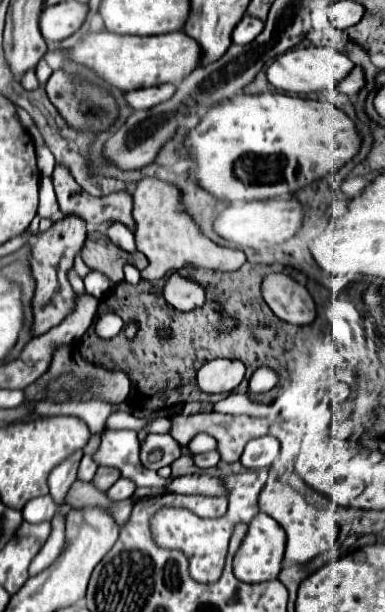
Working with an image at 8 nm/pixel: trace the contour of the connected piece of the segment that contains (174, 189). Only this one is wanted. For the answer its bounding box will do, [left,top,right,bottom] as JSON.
[133,177,247,281]

